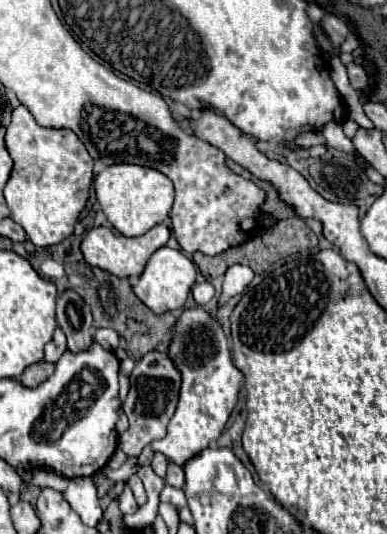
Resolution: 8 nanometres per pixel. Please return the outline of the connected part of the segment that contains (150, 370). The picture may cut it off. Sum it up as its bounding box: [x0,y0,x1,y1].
[118,351,182,457]

